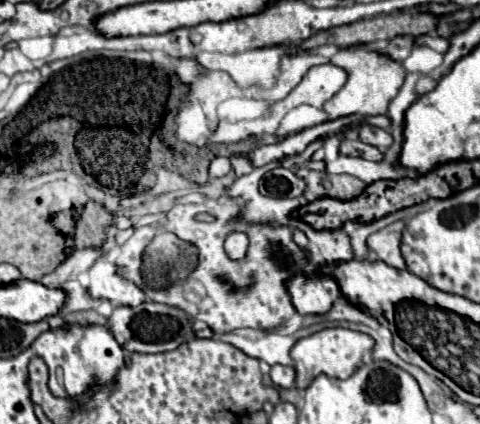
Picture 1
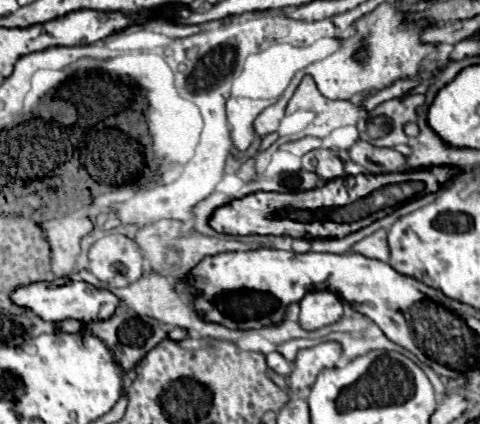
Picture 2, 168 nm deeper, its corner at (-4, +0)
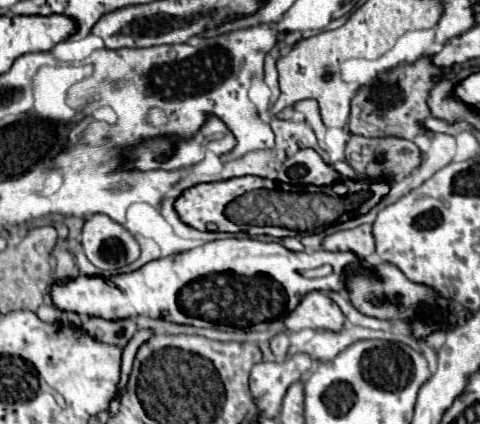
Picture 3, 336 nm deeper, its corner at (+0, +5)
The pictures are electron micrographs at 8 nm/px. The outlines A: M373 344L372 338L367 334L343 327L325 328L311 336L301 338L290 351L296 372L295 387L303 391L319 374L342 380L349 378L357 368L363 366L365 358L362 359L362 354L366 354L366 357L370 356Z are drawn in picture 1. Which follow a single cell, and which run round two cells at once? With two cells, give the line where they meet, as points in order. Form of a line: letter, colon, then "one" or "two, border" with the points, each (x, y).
A: one

